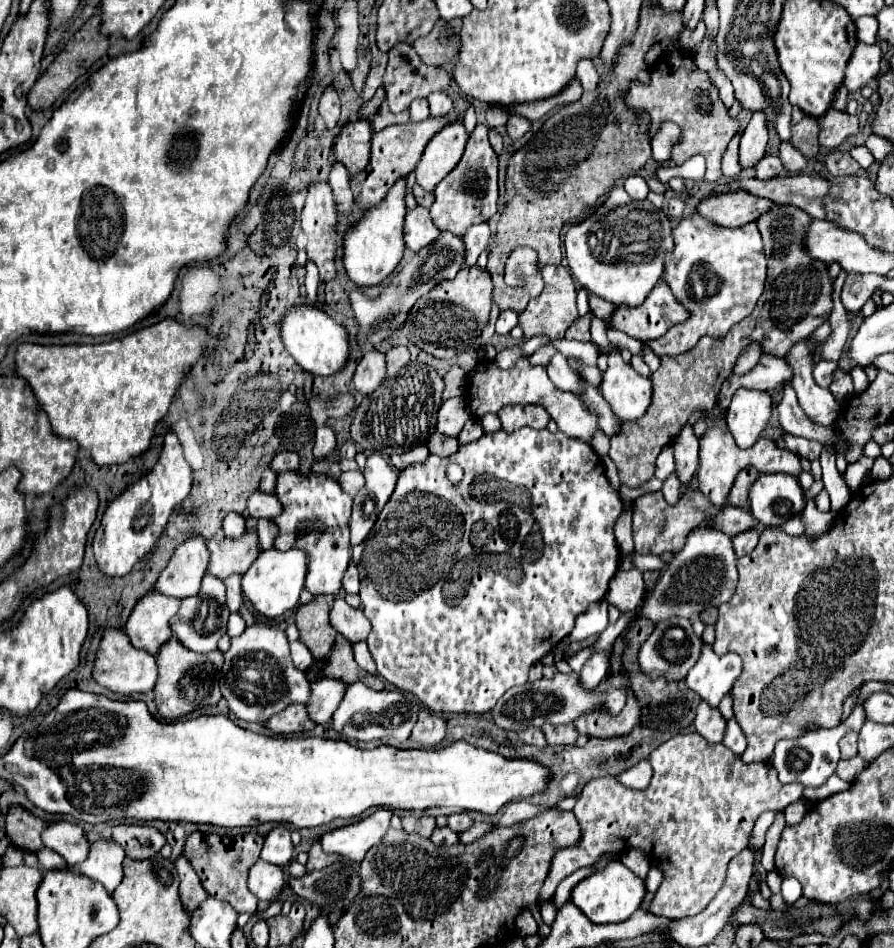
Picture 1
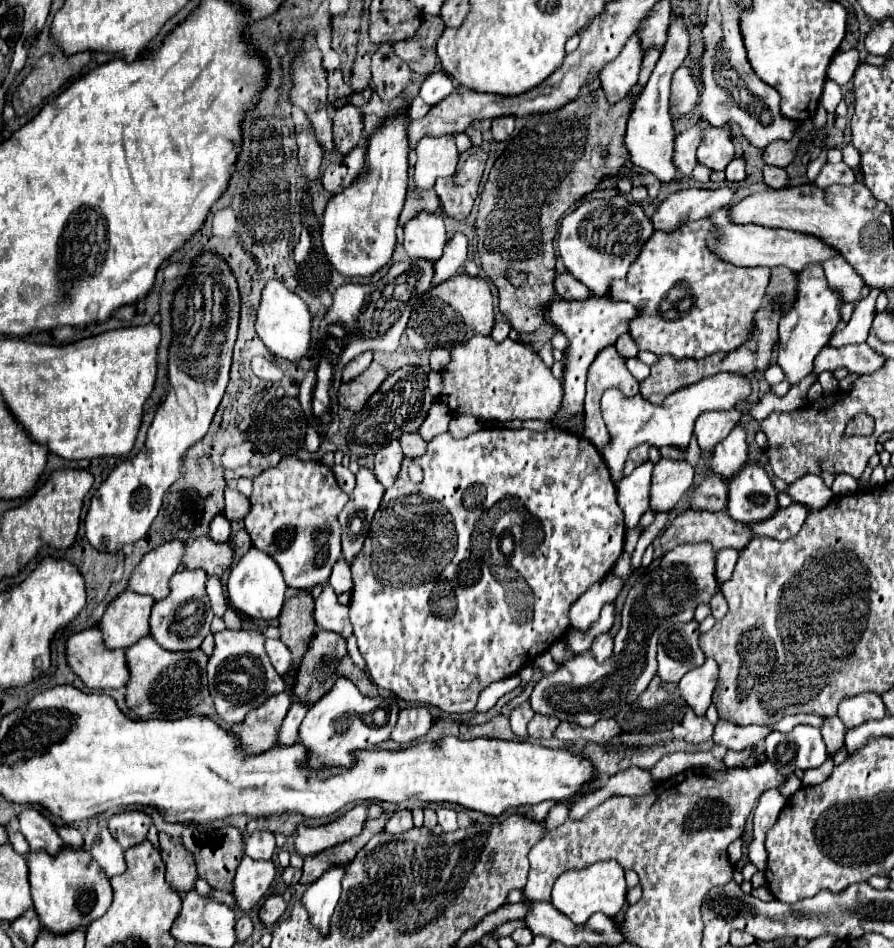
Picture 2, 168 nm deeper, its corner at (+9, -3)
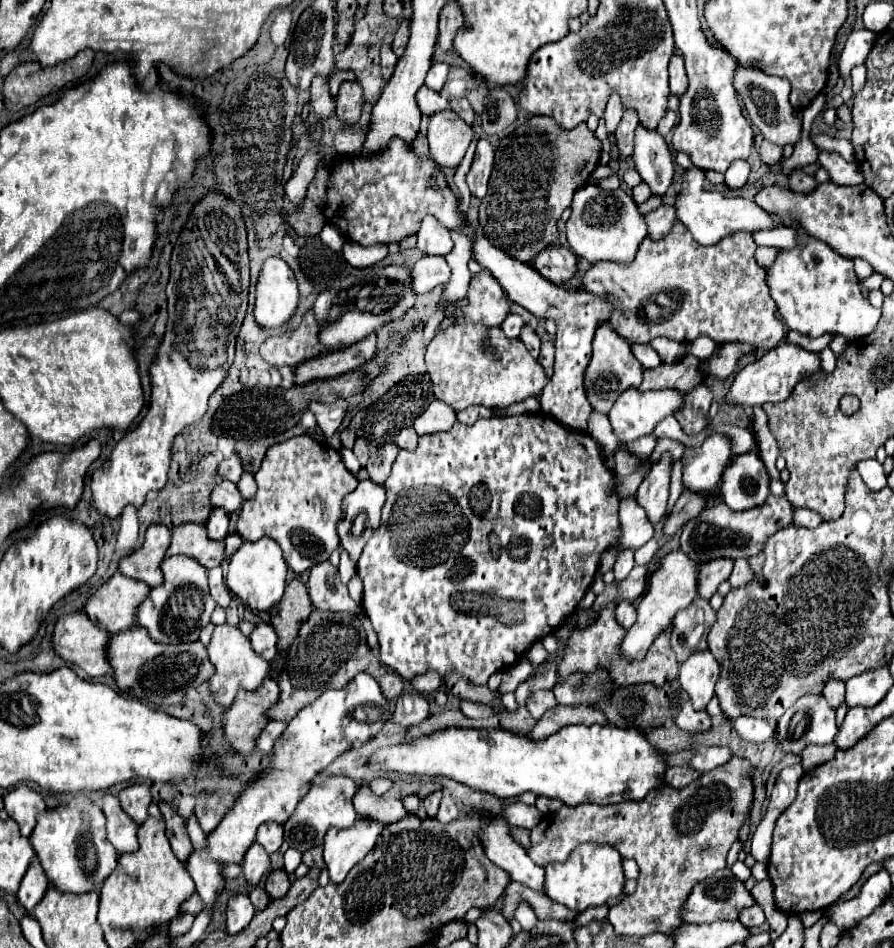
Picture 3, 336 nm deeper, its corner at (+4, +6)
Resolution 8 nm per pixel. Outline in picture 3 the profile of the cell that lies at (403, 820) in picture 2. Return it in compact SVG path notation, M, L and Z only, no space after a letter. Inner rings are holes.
M367 785L359 787L355 799L355 811L361 817L373 817L383 819L383 823L395 823L397 819L403 819L407 815L403 803L395 797L375 797Z

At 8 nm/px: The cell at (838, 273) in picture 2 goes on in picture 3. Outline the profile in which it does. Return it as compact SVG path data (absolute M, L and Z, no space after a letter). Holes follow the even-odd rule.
M779 227L773 231L757 231L753 233L757 245L773 245L779 249L791 249L797 245L797 231L791 227Z

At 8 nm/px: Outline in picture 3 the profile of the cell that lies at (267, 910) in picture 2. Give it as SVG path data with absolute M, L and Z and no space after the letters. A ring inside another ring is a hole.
M283 869L271 871L265 881L265 891L271 899L281 899L289 891L289 887L291 887L291 883L289 883L289 877Z

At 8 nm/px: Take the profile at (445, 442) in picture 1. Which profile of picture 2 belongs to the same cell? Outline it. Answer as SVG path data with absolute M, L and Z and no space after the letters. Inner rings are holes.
M418 434L400 436L400 444L402 444L402 450L404 450L404 456L408 456L408 458L418 458L426 450L426 442Z

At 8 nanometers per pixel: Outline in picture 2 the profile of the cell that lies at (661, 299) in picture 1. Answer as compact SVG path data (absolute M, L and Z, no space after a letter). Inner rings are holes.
M590 296L586 300L564 300L564 298L554 298L546 310L544 318L548 324L552 324L556 330L560 330L568 338L568 346L564 350L564 374L562 374L562 406L558 414L554 416L552 424L560 426L570 426L574 416L584 414L584 394L586 394L586 370L594 356L614 344L622 332L628 332L628 322L630 316L634 316L634 308L630 304L614 302L610 298L598 298Z

